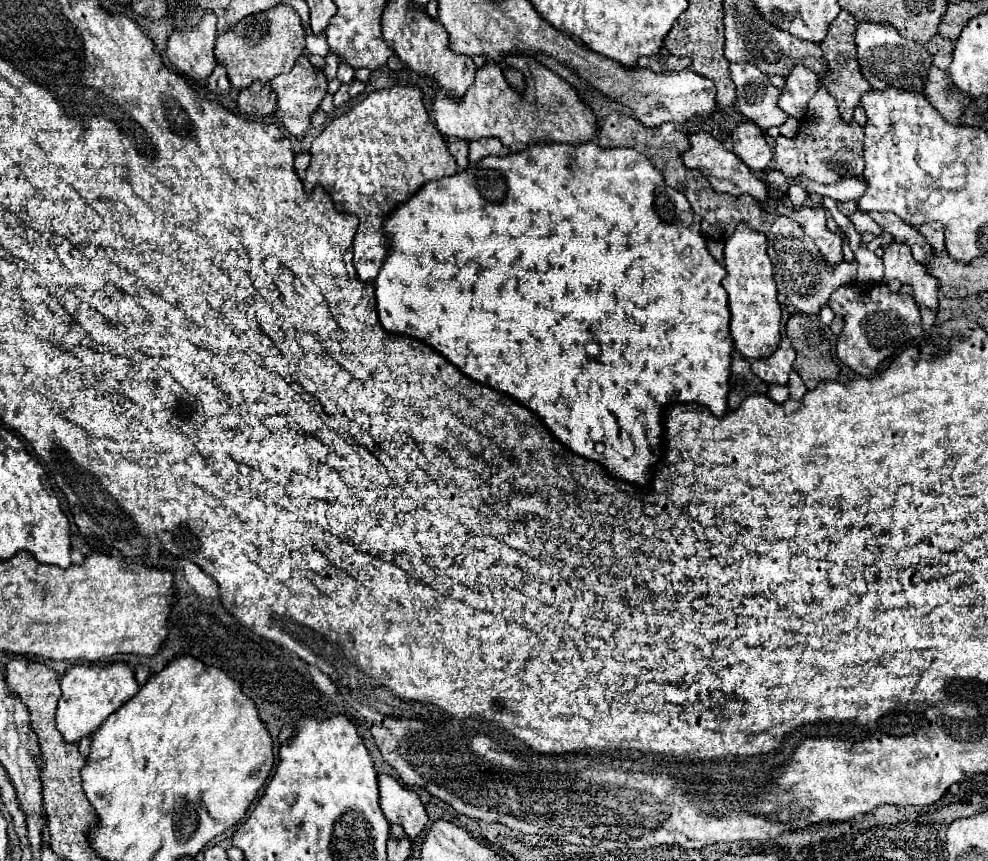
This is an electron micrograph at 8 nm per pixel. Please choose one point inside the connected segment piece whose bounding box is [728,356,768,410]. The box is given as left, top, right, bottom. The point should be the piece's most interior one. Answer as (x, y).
(743, 383)

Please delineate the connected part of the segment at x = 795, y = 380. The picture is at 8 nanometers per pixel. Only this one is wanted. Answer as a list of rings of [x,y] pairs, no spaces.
[[[792,370],[790,372],[790,382],[788,382],[788,390],[790,390],[790,396],[794,398],[794,400],[802,400],[804,398],[804,394],[807,392],[807,387],[804,382],[800,380],[800,376]]]

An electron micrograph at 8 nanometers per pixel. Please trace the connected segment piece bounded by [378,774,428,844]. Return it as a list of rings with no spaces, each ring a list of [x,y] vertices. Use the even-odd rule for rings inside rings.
[[[388,774],[378,776],[380,808],[390,824],[402,824],[406,836],[414,844],[428,824],[428,814],[414,790],[400,784]]]

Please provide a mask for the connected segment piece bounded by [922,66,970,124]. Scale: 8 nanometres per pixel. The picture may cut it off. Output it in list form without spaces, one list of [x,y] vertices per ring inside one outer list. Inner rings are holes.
[[[930,66],[926,74],[926,84],[922,94],[930,100],[930,104],[952,124],[960,124],[962,106],[968,104],[968,96],[964,96],[956,84],[952,84],[952,76],[946,70]]]

